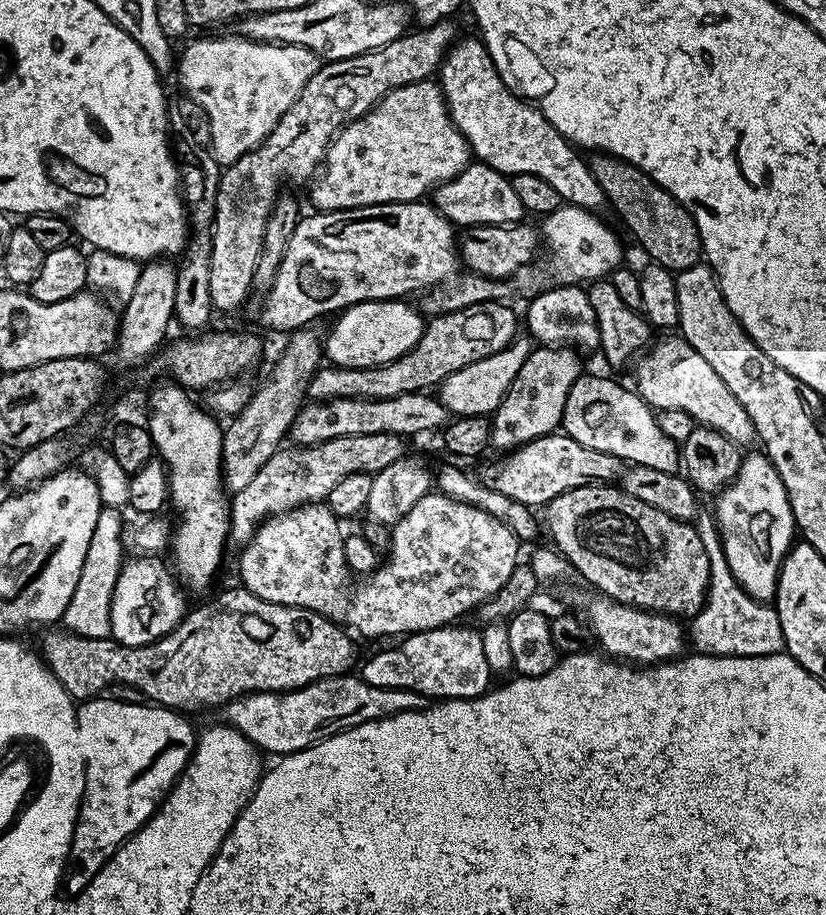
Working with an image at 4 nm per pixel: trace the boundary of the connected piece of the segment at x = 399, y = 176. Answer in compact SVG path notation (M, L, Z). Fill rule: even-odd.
M432 78L419 80L398 86L383 96L363 120L345 124L333 136L322 171L311 185L311 207L322 212L341 212L347 208L420 200L437 184L457 176L469 162L469 146L452 125L439 83Z

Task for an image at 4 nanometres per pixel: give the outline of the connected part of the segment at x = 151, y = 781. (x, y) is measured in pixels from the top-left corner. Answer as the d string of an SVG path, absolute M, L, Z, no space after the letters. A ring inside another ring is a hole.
M93 698L85 700L76 709L76 729L78 730L78 742L80 743L79 751L84 765L84 797L80 802L80 812L76 819L76 829L72 835L72 851L68 853L68 864L76 872L88 872L95 874L98 870L102 870L102 866L113 856L120 848L120 845L132 837L133 834L139 832L140 827L156 813L156 809L160 807L164 797L172 791L173 784L184 772L184 767L188 765L188 761L192 758L192 752L196 749L197 729L192 729L192 724L187 715L181 714L179 711L170 708L161 708L153 706L148 702L140 702L144 704L131 704L128 700L104 700L108 698Z

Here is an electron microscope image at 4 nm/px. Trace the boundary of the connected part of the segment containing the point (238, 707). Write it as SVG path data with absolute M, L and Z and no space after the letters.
M345 674L322 678L292 692L251 692L226 704L222 713L223 719L257 748L276 756L319 744L359 724L381 720L399 712L412 712L415 708L426 708L429 703L429 697L420 692L370 686L370 682L361 680L359 675Z

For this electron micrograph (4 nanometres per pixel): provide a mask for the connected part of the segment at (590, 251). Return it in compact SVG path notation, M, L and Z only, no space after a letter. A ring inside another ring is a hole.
M564 204L543 217L542 248L548 251L548 261L537 272L529 271L529 276L521 275L520 292L524 298L531 297L545 286L574 284L599 280L605 274L611 274L621 267L624 248L616 240L604 236L604 224L597 213L579 208L573 204Z

